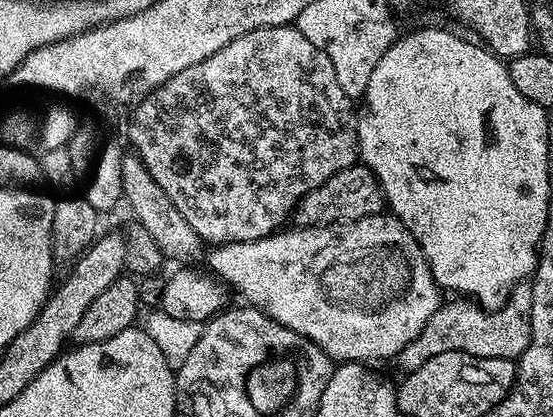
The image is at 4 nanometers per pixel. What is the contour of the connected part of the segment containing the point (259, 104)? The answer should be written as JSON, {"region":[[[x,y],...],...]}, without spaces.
{"region":[[[293,24],[253,29],[248,31],[248,35],[240,35],[232,39],[232,43],[220,47],[216,55],[208,55],[208,59],[192,63],[192,67],[184,67],[184,71],[172,75],[172,79],[153,89],[143,101],[133,106],[134,123],[130,127],[129,148],[138,154],[144,167],[152,171],[156,183],[160,183],[161,189],[168,194],[168,199],[172,199],[176,211],[180,211],[180,215],[184,215],[184,219],[192,223],[192,231],[196,231],[203,242],[223,245],[229,241],[251,241],[279,232],[287,224],[301,197],[320,187],[320,183],[332,179],[336,171],[344,171],[359,160],[358,122],[354,105],[355,102],[344,95],[340,82],[336,80],[336,71],[328,55],[324,55],[324,51],[320,51],[316,43],[304,39],[302,32]]]}

